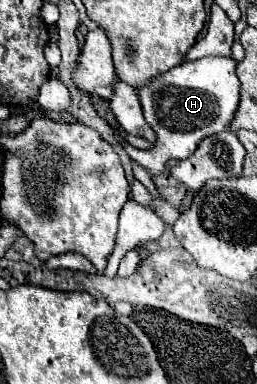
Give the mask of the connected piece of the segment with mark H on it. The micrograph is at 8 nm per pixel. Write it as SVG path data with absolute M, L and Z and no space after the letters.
M233 58L185 60L153 80L153 86L141 88L139 100L143 104L145 120L155 128L159 142L149 152L123 146L125 152L145 166L149 174L159 174L169 158L185 160L197 150L203 138L227 130L239 108L239 78L235 74L235 66L237 62Z

